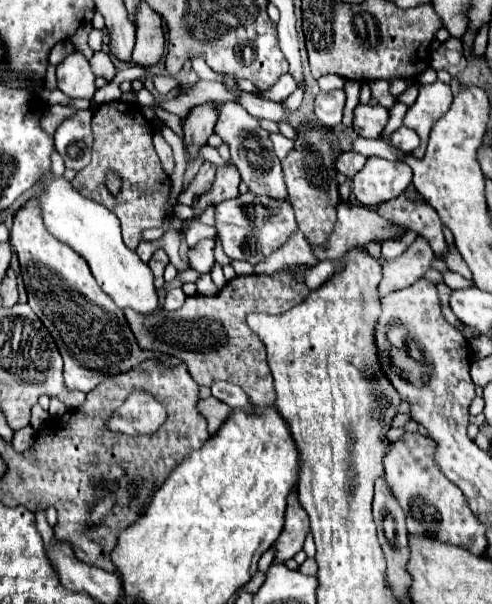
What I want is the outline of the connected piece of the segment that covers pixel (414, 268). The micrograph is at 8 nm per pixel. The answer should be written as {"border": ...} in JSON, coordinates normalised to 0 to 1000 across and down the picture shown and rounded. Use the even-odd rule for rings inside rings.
{"border":[[[848,392],[835,409],[803,432],[778,439],[778,462],[770,469],[770,492],[839,472],[876,442],[884,422],[864,392]]]}

